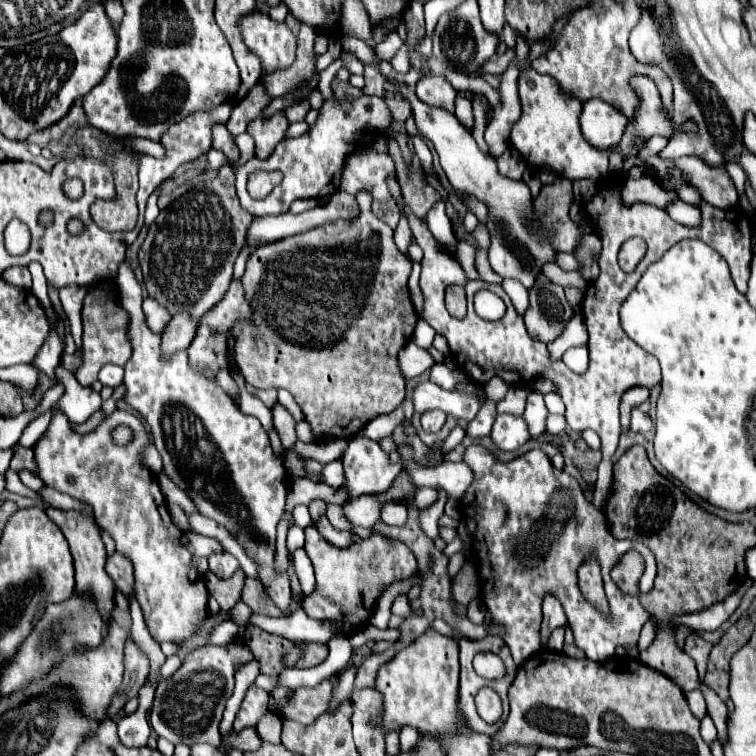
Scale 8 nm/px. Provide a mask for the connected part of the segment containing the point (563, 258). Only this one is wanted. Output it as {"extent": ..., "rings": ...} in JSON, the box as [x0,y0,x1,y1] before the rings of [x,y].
{"extent":[556,252,579,271],"rings":[[[557,252],[556,260],[556,264],[563,270],[573,271],[579,268],[579,262],[572,253]]]}

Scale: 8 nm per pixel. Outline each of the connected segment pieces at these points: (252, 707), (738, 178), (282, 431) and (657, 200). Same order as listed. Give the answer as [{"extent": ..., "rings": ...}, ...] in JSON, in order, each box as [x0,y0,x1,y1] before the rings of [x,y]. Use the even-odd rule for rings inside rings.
[{"extent":[233,685,269,733],"rings":[[[251,685],[245,693],[245,699],[241,703],[241,709],[235,717],[235,723],[233,723],[233,731],[239,733],[243,731],[245,727],[255,727],[259,717],[267,713],[267,699],[269,699],[269,693],[263,691],[261,687],[257,685]]]},{"extent":[725,163,747,195],"rings":[[[727,163],[727,169],[725,171],[735,181],[735,187],[737,187],[739,195],[745,195],[745,181],[747,181],[747,177],[745,177],[745,171],[739,167],[739,163]]]},{"extent":[273,405,297,445],"rings":[[[281,405],[273,407],[273,423],[275,423],[275,429],[277,429],[283,445],[291,445],[297,441],[295,419],[291,417],[291,413],[285,407],[281,407]]]},{"extent":[623,177,679,209],"rings":[[[641,177],[641,179],[627,179],[623,187],[623,203],[653,203],[661,209],[665,209],[669,203],[679,201],[675,191],[667,191],[661,183],[657,183],[651,177]]]}]

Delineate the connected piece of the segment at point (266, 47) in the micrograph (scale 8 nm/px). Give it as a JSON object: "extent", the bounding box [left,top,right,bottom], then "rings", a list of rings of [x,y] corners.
{"extent":[239,11,297,75],"rings":[[[251,11],[239,19],[239,31],[247,49],[259,55],[263,75],[289,69],[295,61],[297,37],[285,21],[275,21],[263,11]]]}

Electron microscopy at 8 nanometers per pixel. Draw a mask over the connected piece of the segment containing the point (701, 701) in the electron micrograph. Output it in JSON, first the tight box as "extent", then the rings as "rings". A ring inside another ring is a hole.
{"extent":[687,689,707,719],"rings":[[[696,689],[691,691],[691,693],[687,693],[687,703],[689,703],[691,713],[695,713],[699,719],[701,719],[703,715],[707,715],[707,705],[701,691]]]}

